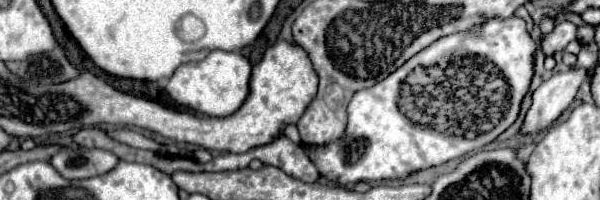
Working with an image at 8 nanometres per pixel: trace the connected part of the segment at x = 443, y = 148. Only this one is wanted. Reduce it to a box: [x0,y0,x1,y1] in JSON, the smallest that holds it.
[305,16,537,184]

